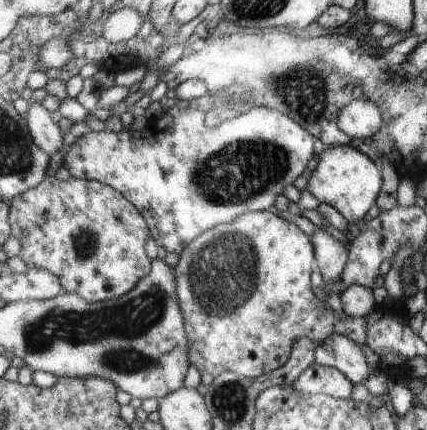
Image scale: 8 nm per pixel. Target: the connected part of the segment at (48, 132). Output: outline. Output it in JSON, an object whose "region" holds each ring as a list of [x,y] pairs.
{"region":[[[42,103],[30,105],[27,115],[29,120],[30,133],[33,133],[34,141],[40,149],[52,155],[62,149],[63,129],[60,129],[58,121],[52,117],[52,112],[48,111]]]}

